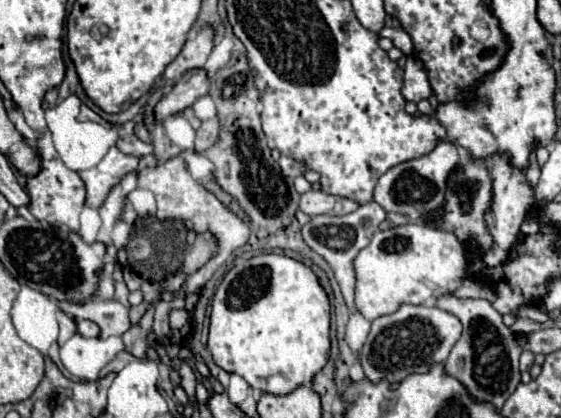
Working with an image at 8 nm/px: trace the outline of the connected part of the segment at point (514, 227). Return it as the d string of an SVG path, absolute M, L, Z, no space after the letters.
M494 155L490 163L492 163L490 165L492 203L490 203L488 211L484 213L484 221L486 221L486 227L492 235L492 247L482 255L482 259L484 259L486 267L496 267L506 261L508 249L514 247L518 233L520 233L520 225L532 213L532 209L536 207L536 201L534 201L534 191L526 183L524 175L508 163L508 155Z

